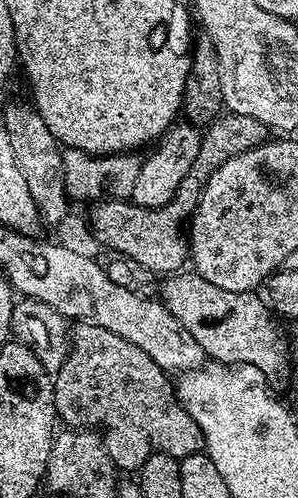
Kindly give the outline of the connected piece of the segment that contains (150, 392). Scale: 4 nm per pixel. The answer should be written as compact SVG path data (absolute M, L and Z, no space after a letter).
M76 323L69 332L71 346L59 372L54 373L55 415L71 430L101 430L103 449L109 454L116 469L123 468L131 474L138 473L140 466L150 456L163 452L167 456L182 458L194 452L204 451L201 426L193 422L189 410L181 406L168 373L163 371L141 346L125 342L121 334L105 330L105 326Z

